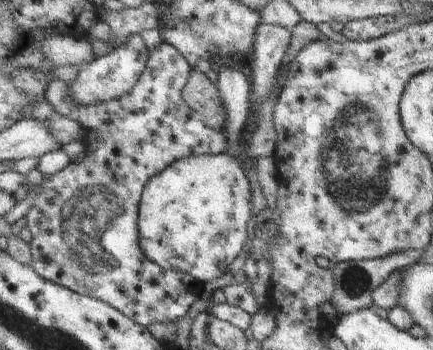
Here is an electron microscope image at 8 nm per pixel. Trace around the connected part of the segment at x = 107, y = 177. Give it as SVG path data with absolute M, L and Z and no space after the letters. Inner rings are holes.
M163 42L158 49L149 52L146 71L138 85L126 93L126 99L78 105L72 99L68 82L54 80L46 89L46 100L56 113L77 120L88 130L89 145L87 156L79 163L71 163L64 171L43 178L41 189L27 211L26 226L34 239L30 243L34 257L31 266L44 279L70 288L80 295L102 300L147 328L153 323L174 323L184 317L192 303L200 297L202 283L189 273L162 269L142 251L138 218L143 191L150 179L176 161L190 159L192 155L220 155L228 151L228 141L222 130L214 131L206 127L199 113L190 109L184 101L182 91L192 73L193 67L190 67L178 48Z

